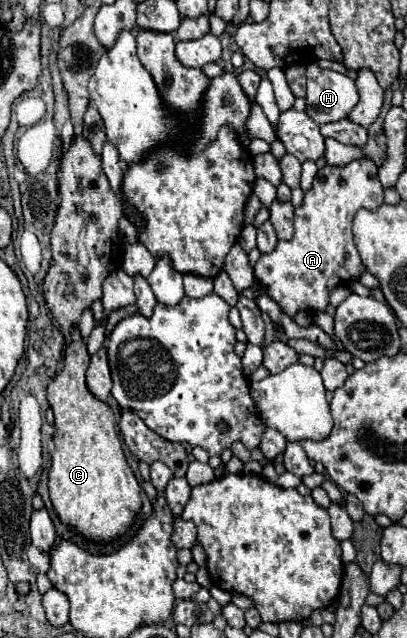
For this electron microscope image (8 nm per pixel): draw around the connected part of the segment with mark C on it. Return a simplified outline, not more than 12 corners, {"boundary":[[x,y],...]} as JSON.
{"boundary":[[73,327],[47,387],[49,497],[95,543],[143,507],[113,411],[85,383]]}

